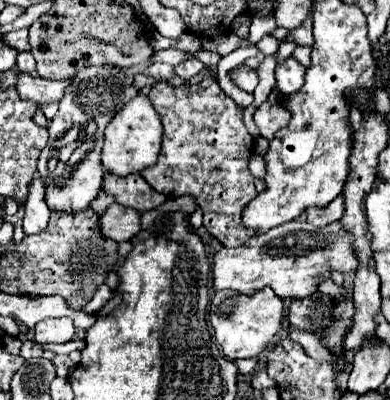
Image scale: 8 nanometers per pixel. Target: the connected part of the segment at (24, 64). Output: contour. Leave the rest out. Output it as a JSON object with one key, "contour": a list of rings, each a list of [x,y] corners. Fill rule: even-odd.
{"contour":[[[20,52],[16,59],[16,65],[22,72],[30,73],[36,67],[36,62],[31,52]]]}

